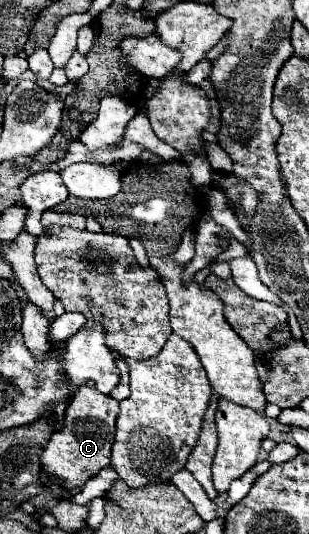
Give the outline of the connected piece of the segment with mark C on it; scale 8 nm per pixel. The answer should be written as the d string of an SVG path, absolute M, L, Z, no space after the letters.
M81 386L67 406L63 430L51 436L41 454L41 464L49 472L49 478L63 480L65 488L75 490L93 478L101 468L109 466L117 410L119 402L115 402L111 396L99 394L99 390L91 386Z

